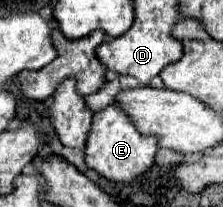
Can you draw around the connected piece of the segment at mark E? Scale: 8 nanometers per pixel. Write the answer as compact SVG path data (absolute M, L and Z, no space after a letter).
M107 106L93 116L93 126L85 144L85 164L89 170L105 176L111 182L131 182L153 166L157 152L157 140L153 136L141 136L133 122L117 106Z

